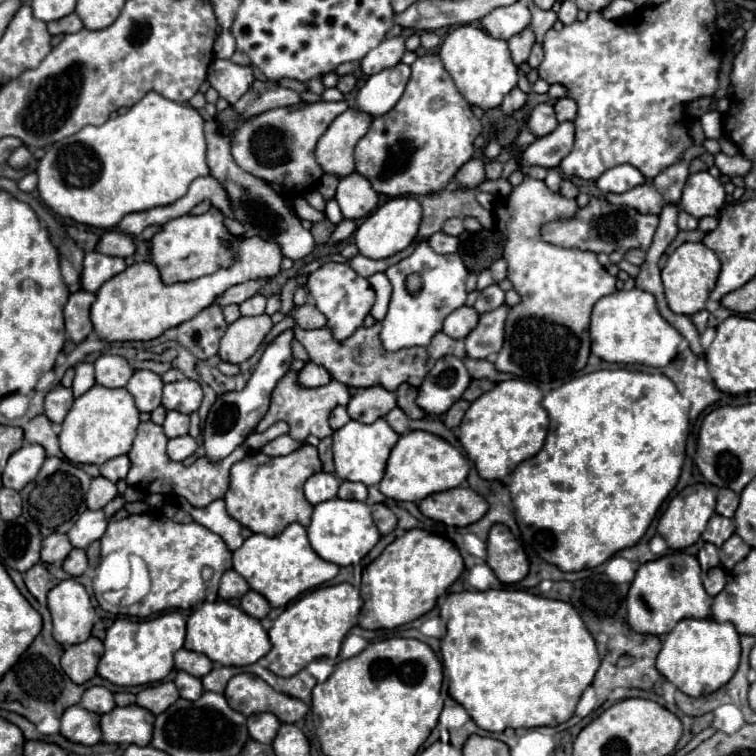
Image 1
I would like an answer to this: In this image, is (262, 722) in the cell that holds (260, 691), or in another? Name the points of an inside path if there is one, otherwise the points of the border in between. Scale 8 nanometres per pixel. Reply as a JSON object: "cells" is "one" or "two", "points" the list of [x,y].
{"cells":"two","points":[[247,718],[255,716],[257,713],[269,712],[274,713],[279,718],[279,721],[282,724]]}

